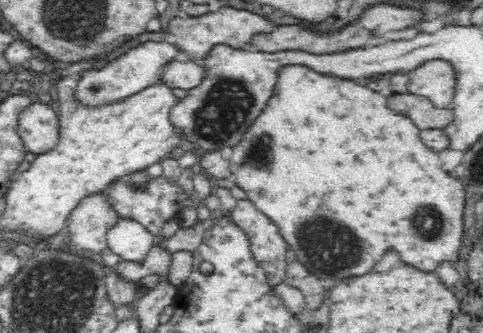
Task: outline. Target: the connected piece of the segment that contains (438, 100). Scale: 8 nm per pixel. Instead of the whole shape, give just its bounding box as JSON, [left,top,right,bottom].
[408,60,456,108]

